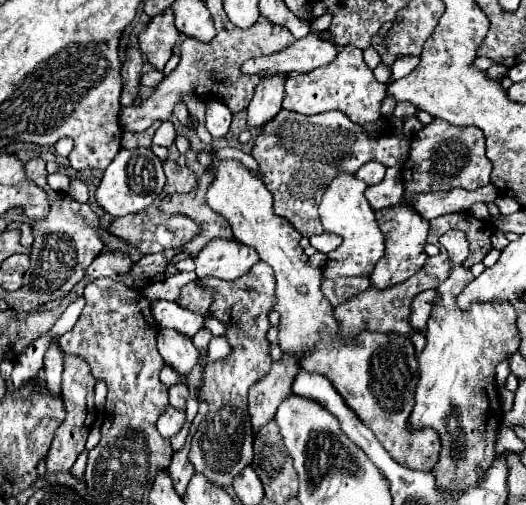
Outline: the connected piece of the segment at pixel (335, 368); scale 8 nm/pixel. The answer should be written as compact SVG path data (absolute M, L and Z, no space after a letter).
M214 160L212 170L216 174L214 182L210 184L206 192L206 202L208 206L224 216L234 232L234 238L238 242L244 242L246 246L254 248L260 256L262 262L270 264L274 270L276 278L276 302L274 310L280 314L280 324L278 324L278 346L284 352L296 352L302 354L302 368L306 372L316 372L328 378L334 386L336 392L340 392L342 400L348 404L352 412L376 434L380 444L386 448L386 452L402 466L412 468L412 470L432 470L438 462L438 452L440 452L440 438L436 430L410 430L408 428L408 418L414 408L414 390L418 382L418 360L416 352L412 346L410 336L400 336L400 334L378 334L378 332L362 332L356 336L356 340L350 340L348 344L340 344L336 340L336 322L332 320L332 306L328 300L324 300L324 294L320 290L322 282L322 270L320 268L310 268L306 264L306 254L298 246L300 242L300 232L288 224L288 220L280 220L272 212L272 194L266 190L262 180L258 180L244 164L238 160Z

